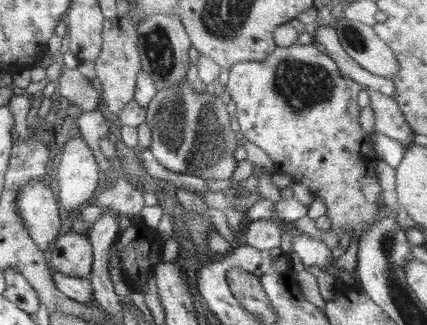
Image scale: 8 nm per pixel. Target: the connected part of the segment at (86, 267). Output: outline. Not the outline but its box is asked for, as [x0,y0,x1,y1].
[50,232,93,277]

